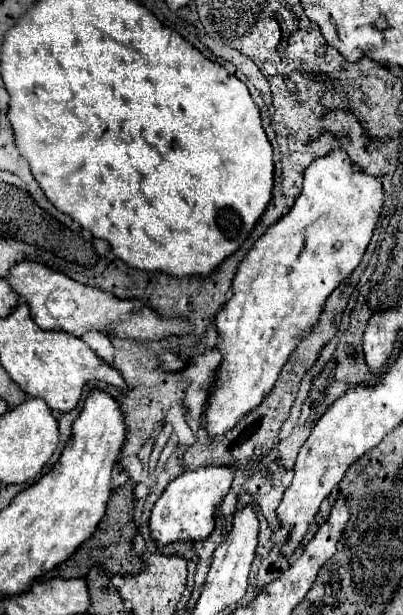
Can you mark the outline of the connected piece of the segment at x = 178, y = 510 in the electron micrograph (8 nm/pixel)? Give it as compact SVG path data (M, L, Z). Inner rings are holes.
M234 466L196 468L174 478L158 498L150 516L150 534L158 548L172 542L198 542L214 530L216 510L234 480Z

